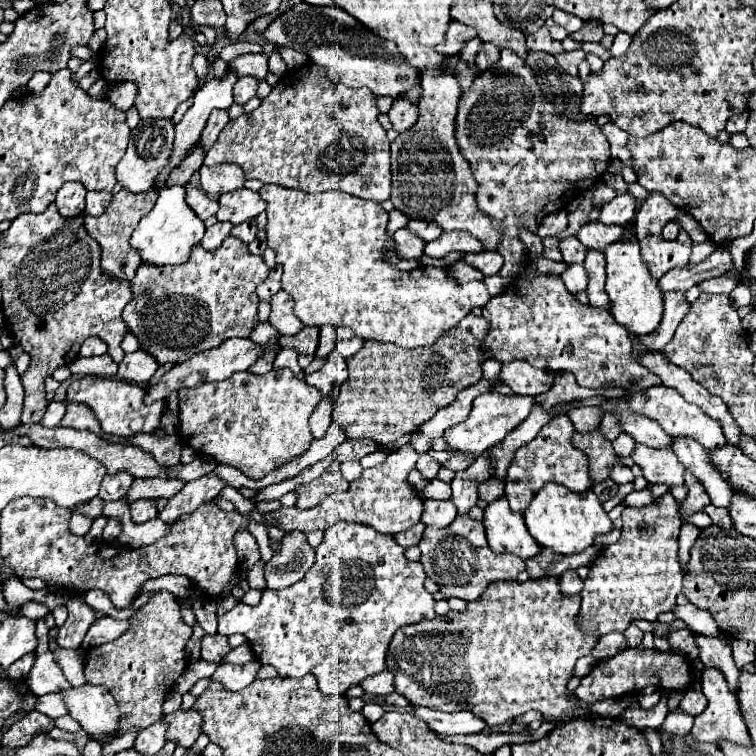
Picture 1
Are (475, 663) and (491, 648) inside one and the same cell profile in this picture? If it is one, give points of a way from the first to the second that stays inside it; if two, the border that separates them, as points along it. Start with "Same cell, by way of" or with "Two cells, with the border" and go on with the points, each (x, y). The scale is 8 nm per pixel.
Same cell, by way of (481, 654)

